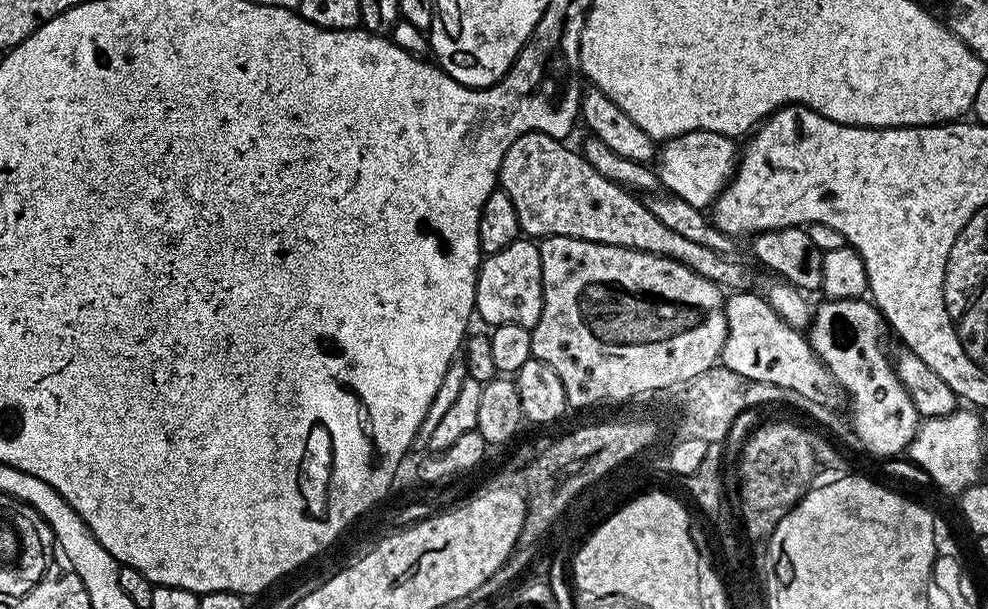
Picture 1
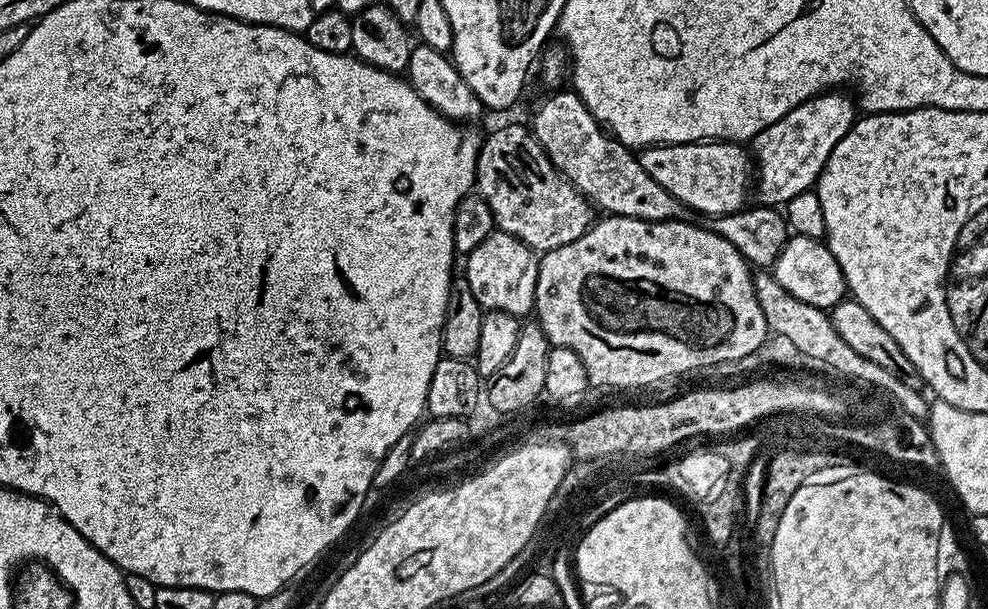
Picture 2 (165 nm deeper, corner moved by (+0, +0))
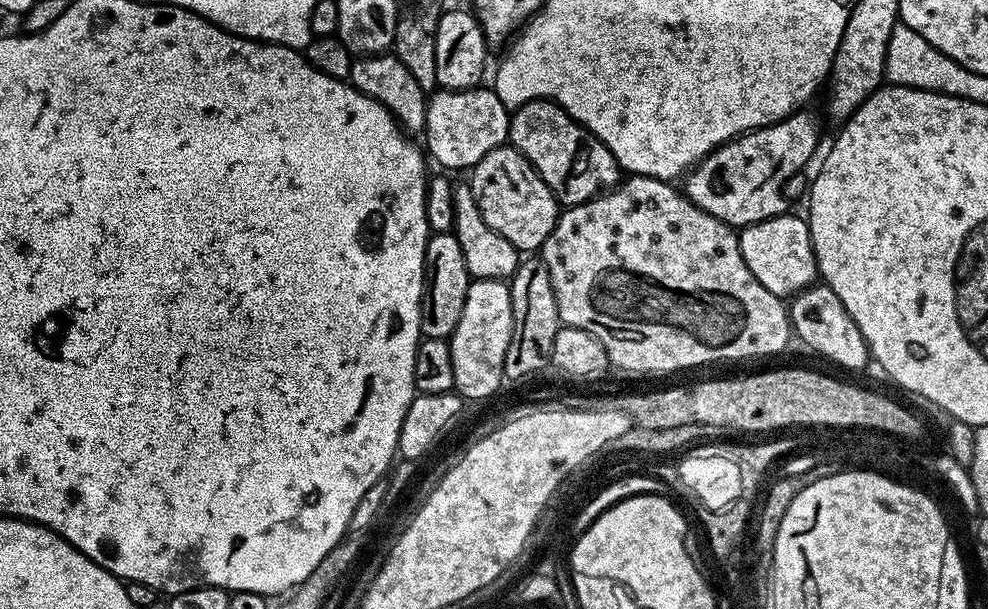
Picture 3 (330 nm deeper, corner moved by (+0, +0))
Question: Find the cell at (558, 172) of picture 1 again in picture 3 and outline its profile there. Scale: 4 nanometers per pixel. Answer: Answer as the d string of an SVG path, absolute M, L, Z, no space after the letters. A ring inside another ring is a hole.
M501 146L490 150L482 162L470 169L472 193L478 210L495 232L500 232L506 242L510 242L524 254L532 254L550 238L562 208L556 203L556 195L542 182L538 170L514 147Z

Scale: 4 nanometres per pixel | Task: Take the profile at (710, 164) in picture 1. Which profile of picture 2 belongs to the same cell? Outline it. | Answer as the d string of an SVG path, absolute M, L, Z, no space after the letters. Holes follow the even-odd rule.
M829 90L812 96L752 137L750 155L754 161L754 188L760 191L761 205L783 206L797 194L815 189L816 180L822 174L834 146L846 138L858 119L857 101L842 93Z

